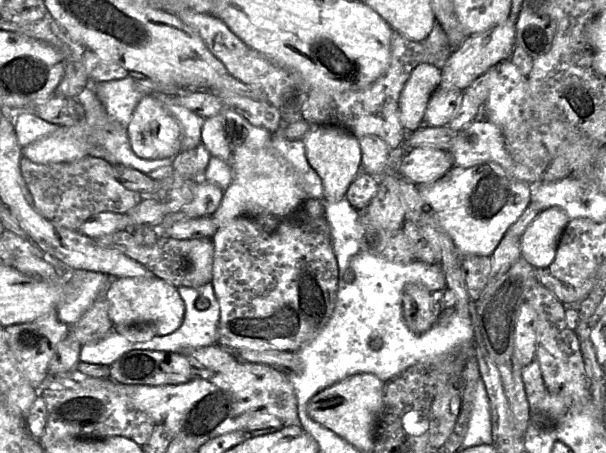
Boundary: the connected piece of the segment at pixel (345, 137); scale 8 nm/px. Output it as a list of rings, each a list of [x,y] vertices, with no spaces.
[[[328,125],[312,126],[302,140],[308,162],[322,180],[325,204],[340,201],[345,197],[351,182],[361,172],[360,142],[347,130]]]

